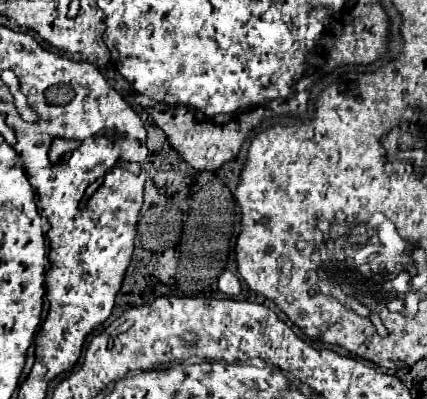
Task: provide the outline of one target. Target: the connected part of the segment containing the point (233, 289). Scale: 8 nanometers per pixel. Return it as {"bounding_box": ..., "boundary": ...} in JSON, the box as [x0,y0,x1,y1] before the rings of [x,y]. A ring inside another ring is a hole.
{"bounding_box":[218,270,240,298],"boundary":[[[224,270],[222,276],[218,278],[218,290],[220,290],[222,294],[230,296],[230,298],[232,298],[232,296],[238,296],[238,294],[240,294],[240,280],[236,278],[234,272]]]}

